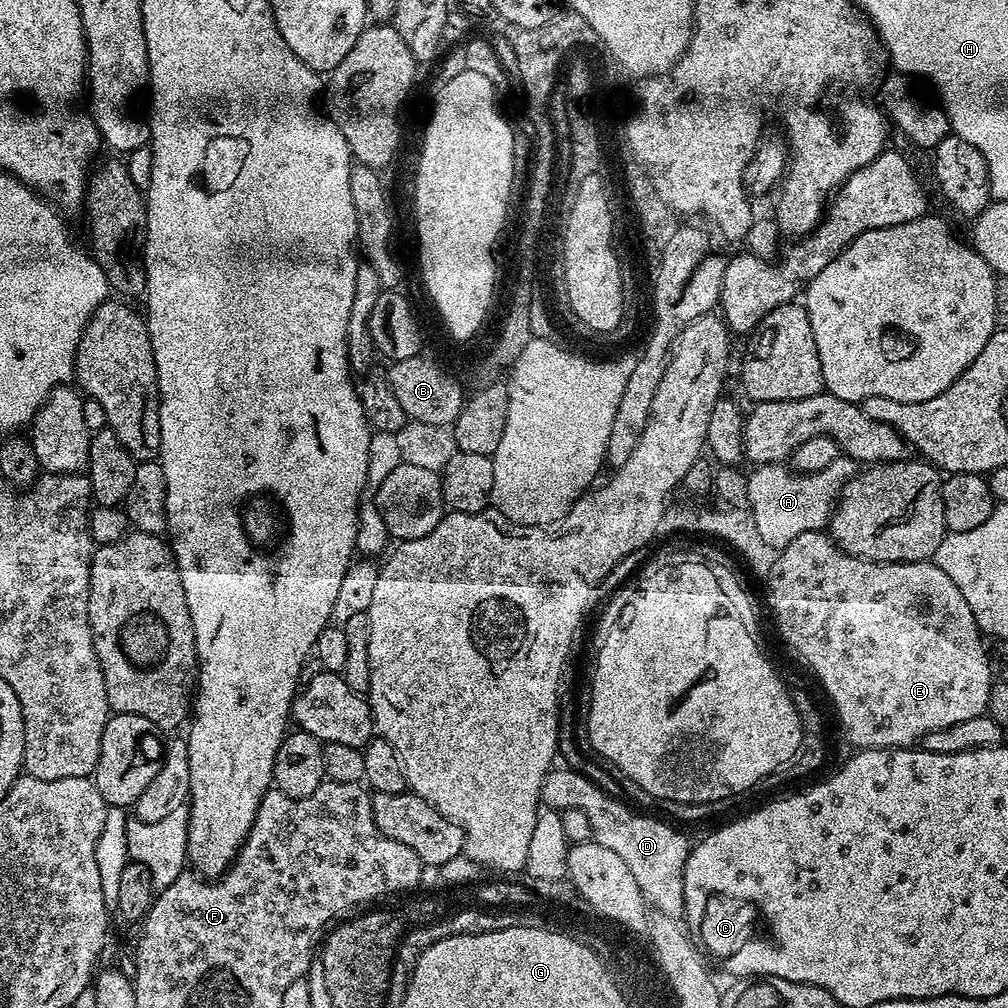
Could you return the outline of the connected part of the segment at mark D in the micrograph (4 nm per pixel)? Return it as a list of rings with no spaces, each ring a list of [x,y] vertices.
[[[567,766],[553,767],[544,780],[540,791],[543,803],[552,810],[577,808],[590,818],[592,839],[607,846],[626,862],[634,882],[638,882],[645,901],[657,907],[656,910],[666,916],[677,918],[684,916],[684,871],[690,851],[690,843],[676,828],[663,824],[660,820],[651,820],[648,816],[639,816],[639,811],[631,812],[627,803],[603,792],[593,780],[578,774],[575,768]]]

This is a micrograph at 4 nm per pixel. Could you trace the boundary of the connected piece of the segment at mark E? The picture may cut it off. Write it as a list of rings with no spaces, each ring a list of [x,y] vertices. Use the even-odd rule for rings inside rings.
[[[827,531],[798,534],[794,542],[779,549],[777,561],[766,577],[768,583],[768,604],[772,607],[772,616],[776,619],[776,628],[784,639],[784,644],[816,675],[818,683],[824,687],[826,695],[832,699],[832,708],[844,727],[844,736],[856,750],[866,748],[906,748],[923,741],[930,730],[942,730],[942,726],[954,726],[954,722],[966,722],[966,718],[978,718],[988,711],[988,699],[994,683],[992,664],[988,661],[988,652],[984,649],[985,637],[978,622],[970,610],[970,602],[962,598],[962,590],[950,582],[950,574],[942,570],[932,560],[922,562],[898,562],[883,564],[873,560],[863,560],[849,556],[836,546]]]

